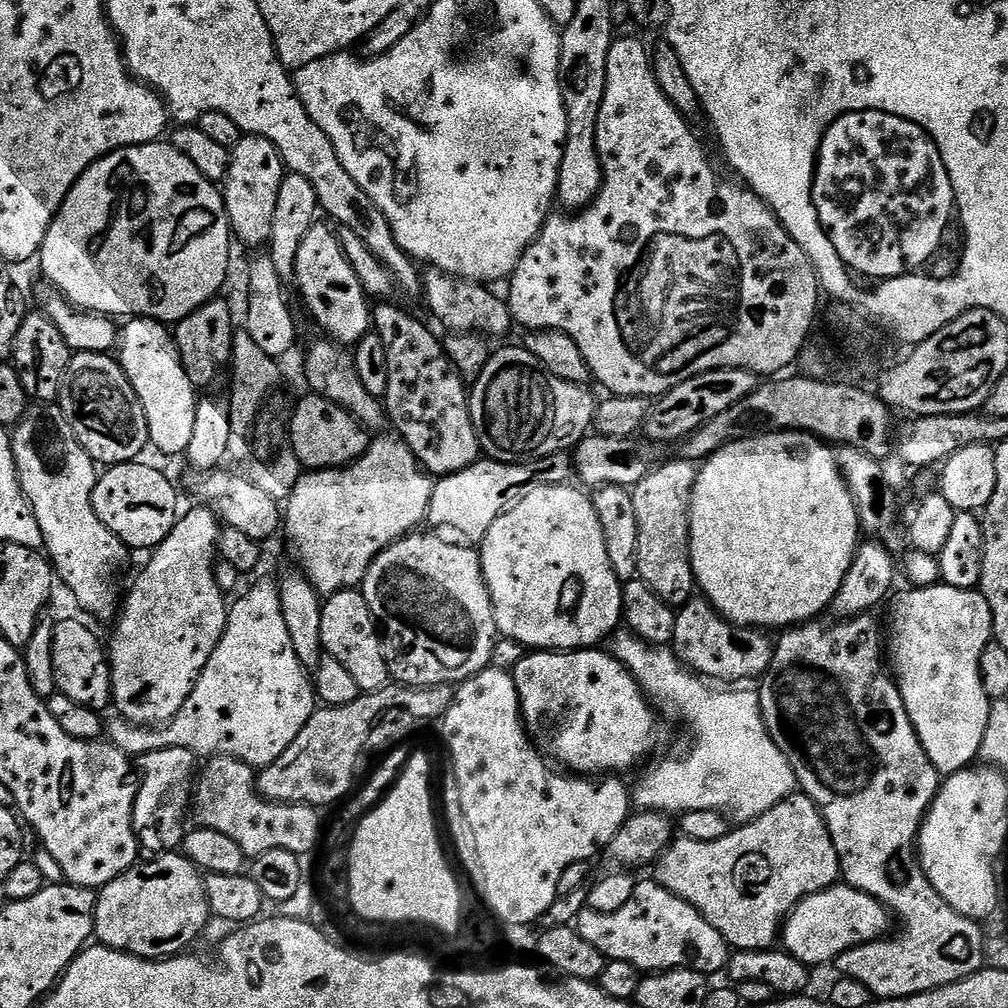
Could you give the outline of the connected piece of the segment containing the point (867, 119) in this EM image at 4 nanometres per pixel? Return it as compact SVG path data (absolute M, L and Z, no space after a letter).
M847 112L832 123L816 158L812 201L842 262L853 273L873 276L876 282L919 273L923 269L920 267L939 250L948 219L954 216L950 174L928 129L885 112Z

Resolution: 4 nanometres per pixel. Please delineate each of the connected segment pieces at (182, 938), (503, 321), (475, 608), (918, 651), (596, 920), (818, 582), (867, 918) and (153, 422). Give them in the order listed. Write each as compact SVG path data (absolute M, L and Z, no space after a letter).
M179 851L153 855L148 861L137 862L99 889L94 914L94 936L105 948L141 956L143 960L163 960L181 955L200 936L210 921L208 899L204 893L202 873L187 856Z
M428 270L422 276L422 296L428 299L428 308L445 324L448 332L475 332L485 337L504 336L514 328L512 311L503 299L491 292L491 287L475 280L462 280L445 272Z
M406 535L382 550L366 570L362 591L372 617L382 629L389 677L410 688L433 688L439 684L456 686L492 663L492 651L498 639L492 599L475 547L447 544L436 536L420 535Z
M938 583L929 588L909 587L908 592L904 592L896 601L893 599L892 617L886 624L886 652L890 657L890 668L894 673L894 679L897 686L900 687L902 702L906 706L906 714L916 731L916 737L922 742L922 750L926 750L926 758L930 758L932 765L940 772L941 777L952 776L956 772L961 772L963 768L969 767L973 763L972 759L980 756L980 747L986 738L986 726L990 722L990 710L993 701L989 700L986 690L982 690L982 678L980 677L980 659L982 650L993 643L994 629L992 626L992 611L986 602L983 591L973 590L971 588L955 588L946 583Z
M655 879L640 880L630 902L622 910L602 914L585 910L576 915L576 932L594 946L608 960L630 962L644 974L670 972L674 968L693 968L696 972L723 973L728 966L730 946L706 922L706 918L694 906L680 896L670 894Z
M766 432L762 436L751 436L748 440L738 440L735 444L727 444L719 448L713 456L699 465L696 473L696 485L692 491L690 506L690 558L692 569L696 575L696 587L725 620L737 625L769 630L780 628L787 630L805 622L817 619L819 612L828 612L832 600L838 594L838 586L842 586L842 578L846 578L846 570L850 570L850 562L862 540L860 519L852 501L852 495L840 476L840 467L836 465L833 449L819 436L810 432Z
M840 882L807 896L797 904L782 925L782 948L803 964L831 965L846 950L881 939L889 931L888 920L890 913L884 905L870 894Z
M132 318L125 324L128 325L125 328L123 325L118 332L118 359L130 386L134 386L134 394L138 394L138 402L142 402L151 447L153 449L156 447L164 456L183 457L190 446L190 437L194 434L194 410L198 399L198 389L192 385L190 378L186 378L182 358L176 349L175 335L159 320Z

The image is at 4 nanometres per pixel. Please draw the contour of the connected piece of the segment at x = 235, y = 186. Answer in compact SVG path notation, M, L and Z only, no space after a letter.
M241 135L238 146L230 150L228 177L222 182L224 209L228 211L228 226L233 237L252 250L265 247L270 238L270 225L274 222L274 206L278 202L278 190L282 186L286 169L279 150L261 136Z

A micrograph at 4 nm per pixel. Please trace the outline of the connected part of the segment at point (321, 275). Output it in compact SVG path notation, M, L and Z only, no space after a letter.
M317 222L310 234L302 238L294 284L300 287L300 296L313 322L324 331L321 333L327 339L341 346L355 346L363 336L369 335L372 328L370 297L364 293L362 282L358 282L354 266L346 262L335 231L331 227L328 229L324 222Z

